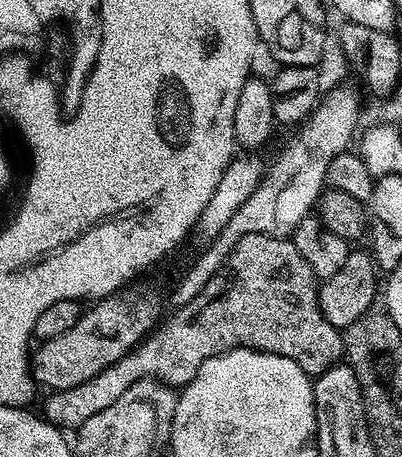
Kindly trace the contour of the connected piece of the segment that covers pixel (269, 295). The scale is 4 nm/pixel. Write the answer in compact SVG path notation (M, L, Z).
M241 237L235 251L231 251L220 271L207 283L207 287L203 287L203 291L199 291L199 295L195 295L191 303L182 305L173 312L175 313L165 326L162 324L123 359L99 371L95 379L87 379L87 383L79 383L79 387L50 392L43 410L45 420L62 431L76 431L83 423L87 423L87 419L91 419L91 415L99 415L99 411L104 411L111 407L111 403L126 396L135 383L152 379L162 381L170 387L184 387L191 379L195 379L199 367L203 367L207 359L232 349L258 349L261 353L274 353L299 363L299 367L303 367L303 371L310 375L325 373L346 356L342 330L336 329L321 310L319 278L311 271L307 259L299 255L292 240L284 237Z

